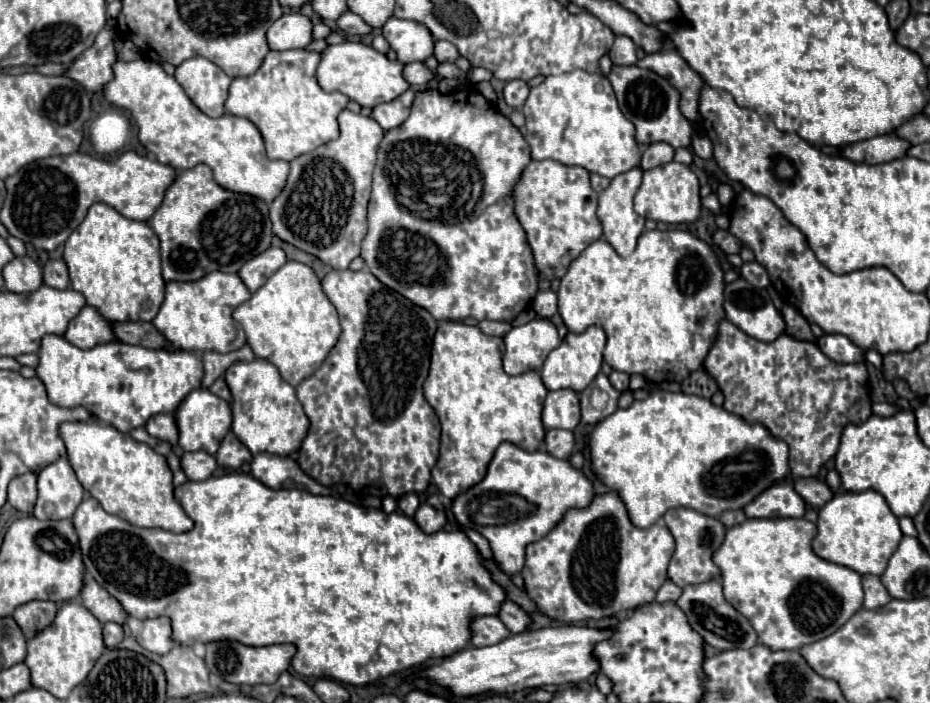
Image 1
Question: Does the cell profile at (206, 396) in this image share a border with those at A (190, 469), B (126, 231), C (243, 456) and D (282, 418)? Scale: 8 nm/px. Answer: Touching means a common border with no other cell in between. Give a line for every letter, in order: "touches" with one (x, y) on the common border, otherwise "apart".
A: touches (197, 450)
B: apart
C: touches (221, 442)
D: touches (232, 416)

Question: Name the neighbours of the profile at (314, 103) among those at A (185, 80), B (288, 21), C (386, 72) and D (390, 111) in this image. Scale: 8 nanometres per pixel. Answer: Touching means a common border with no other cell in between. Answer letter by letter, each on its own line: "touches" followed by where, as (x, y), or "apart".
A: touches (227, 96)
B: touches (287, 49)
C: touches (324, 89)
D: apart

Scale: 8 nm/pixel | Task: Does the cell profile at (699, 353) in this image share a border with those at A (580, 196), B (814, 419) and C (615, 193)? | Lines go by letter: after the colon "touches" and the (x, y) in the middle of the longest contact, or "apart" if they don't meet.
A: touches (579, 255)
B: touches (713, 342)
C: touches (615, 249)

